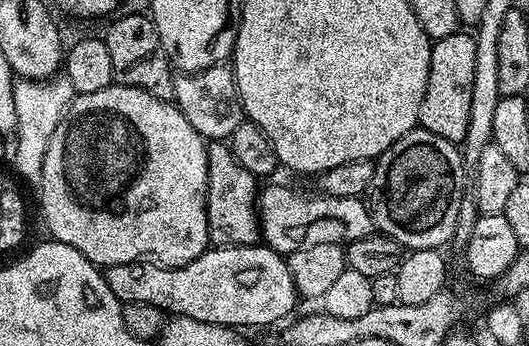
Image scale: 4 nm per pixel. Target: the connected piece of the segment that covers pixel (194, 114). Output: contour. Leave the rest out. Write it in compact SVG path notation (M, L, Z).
M225 63L211 69L178 74L173 80L172 102L177 104L183 117L187 117L187 121L191 121L193 128L207 141L228 140L229 135L235 133L245 119L233 68Z

